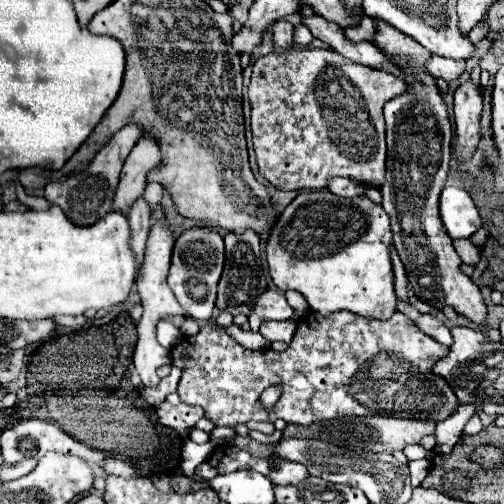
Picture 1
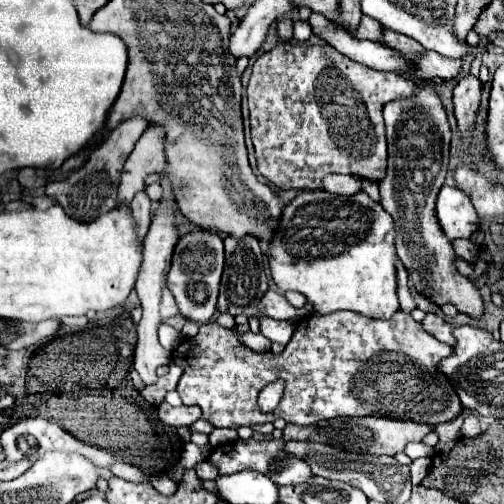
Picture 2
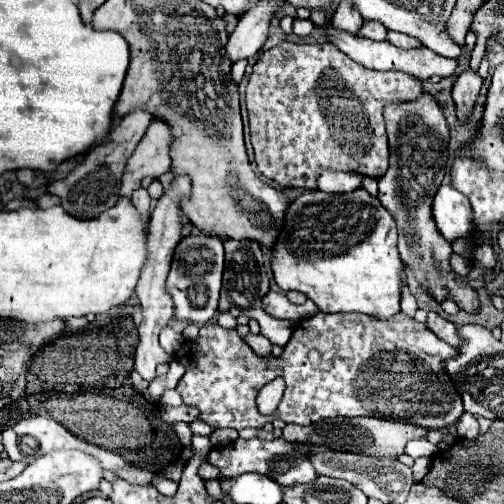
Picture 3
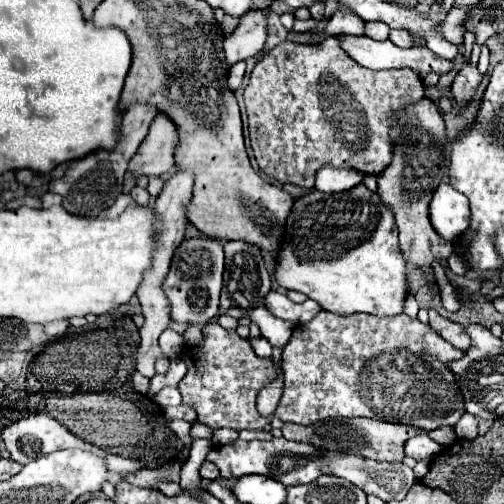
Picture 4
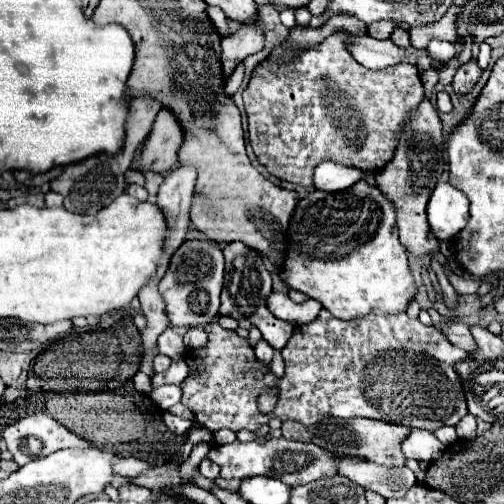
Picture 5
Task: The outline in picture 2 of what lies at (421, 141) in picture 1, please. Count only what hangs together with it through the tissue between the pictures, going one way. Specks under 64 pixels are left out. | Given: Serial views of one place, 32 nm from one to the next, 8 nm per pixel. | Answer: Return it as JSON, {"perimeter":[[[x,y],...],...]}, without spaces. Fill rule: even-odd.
{"perimeter":[[[382,28],[382,38],[380,42],[400,54],[404,54],[406,58],[410,60],[418,60],[420,56],[424,56],[424,48],[420,48],[420,44],[416,40],[412,40],[410,36],[404,36],[396,30],[390,30],[390,28]],[[422,78],[416,80],[416,92],[404,100],[392,100],[384,106],[384,120],[386,120],[386,136],[388,136],[388,172],[386,178],[380,182],[380,204],[394,220],[396,230],[396,250],[398,258],[404,262],[410,280],[414,282],[414,288],[418,294],[432,300],[436,306],[454,304],[458,312],[468,314],[470,318],[480,320],[484,314],[484,302],[480,298],[478,288],[462,276],[454,262],[456,252],[452,248],[452,242],[444,236],[440,230],[440,222],[436,218],[436,196],[444,184],[446,172],[448,172],[448,160],[450,160],[450,124],[446,118],[446,108],[440,102],[440,96],[436,90],[424,82]]]}

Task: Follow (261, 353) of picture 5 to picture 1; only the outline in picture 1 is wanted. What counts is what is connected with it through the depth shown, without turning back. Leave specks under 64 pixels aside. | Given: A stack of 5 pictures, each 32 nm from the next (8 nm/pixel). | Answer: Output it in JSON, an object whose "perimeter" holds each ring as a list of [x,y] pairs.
{"perimeter":[[[232,324],[228,327],[225,327],[224,330],[231,335],[239,344],[242,344],[244,348],[252,348],[252,350],[260,350],[260,348],[268,348],[270,342],[260,336],[260,332],[244,332],[242,328],[236,324]]]}

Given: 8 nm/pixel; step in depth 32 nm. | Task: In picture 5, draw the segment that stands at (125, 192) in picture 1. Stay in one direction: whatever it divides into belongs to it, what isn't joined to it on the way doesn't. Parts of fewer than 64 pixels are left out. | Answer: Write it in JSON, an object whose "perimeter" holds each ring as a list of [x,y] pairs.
{"perimeter":[[[160,110],[140,156],[132,162],[138,172],[164,174],[176,168],[176,152],[182,144],[182,128],[168,110]]]}

